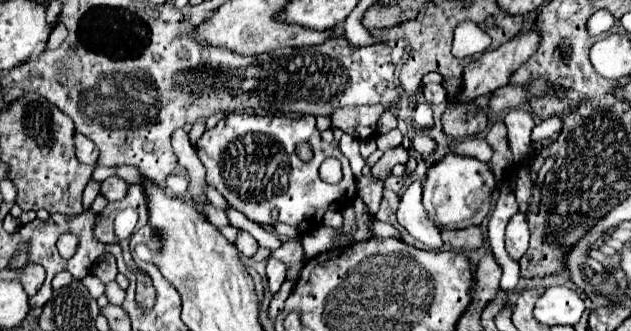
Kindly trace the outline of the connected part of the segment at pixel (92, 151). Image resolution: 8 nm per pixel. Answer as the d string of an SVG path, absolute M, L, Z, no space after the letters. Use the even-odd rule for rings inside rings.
M75 134L75 146L77 146L77 158L83 162L83 164L91 164L95 166L97 158L99 158L99 150L97 146L83 134Z

